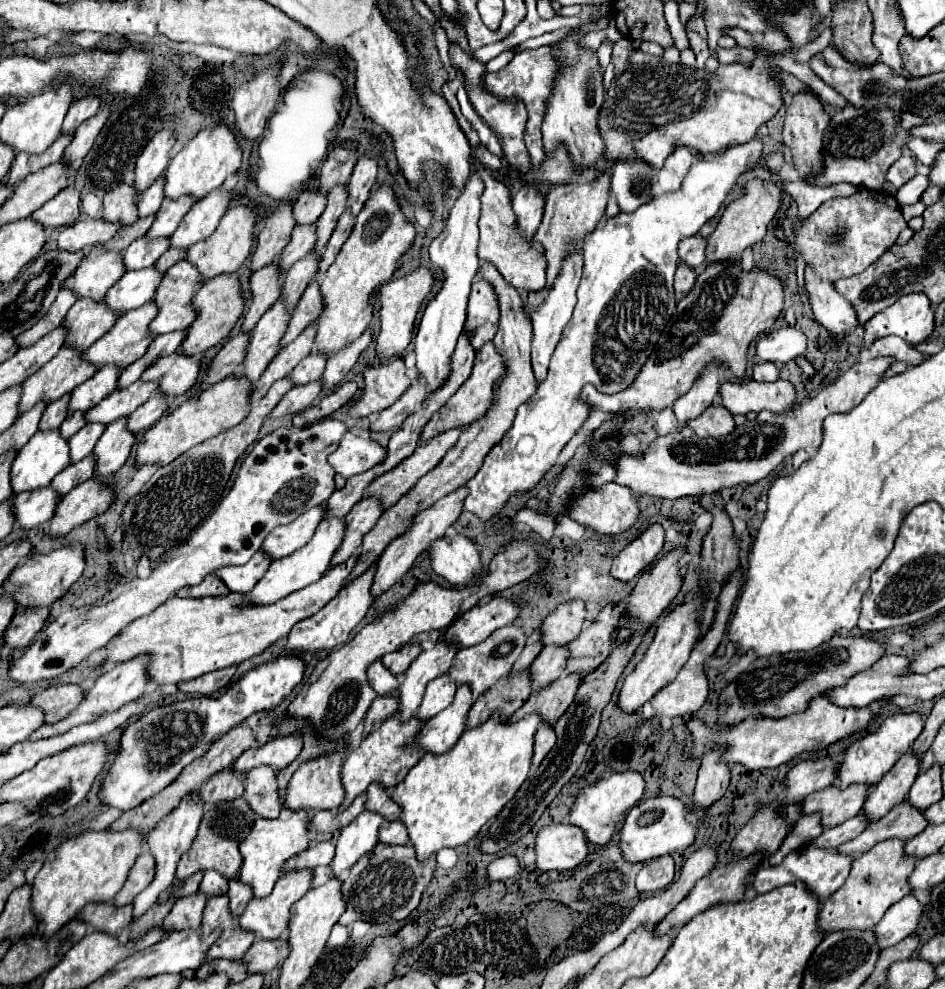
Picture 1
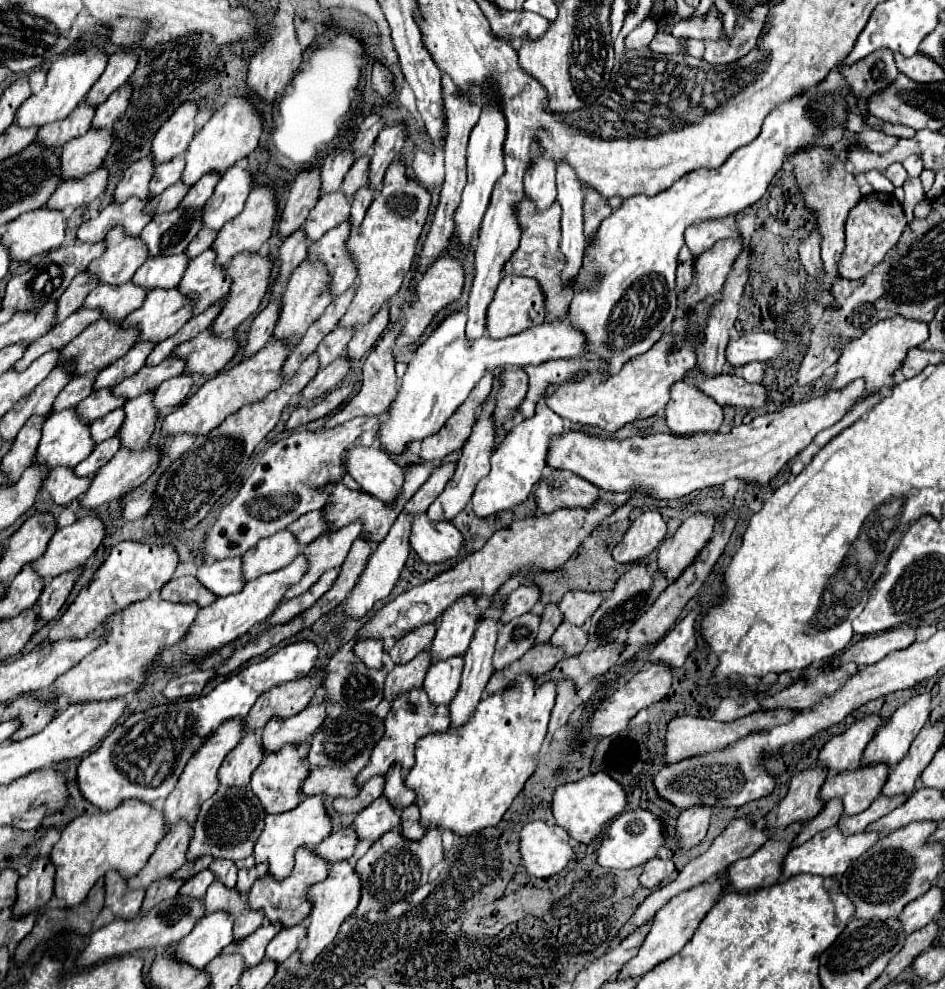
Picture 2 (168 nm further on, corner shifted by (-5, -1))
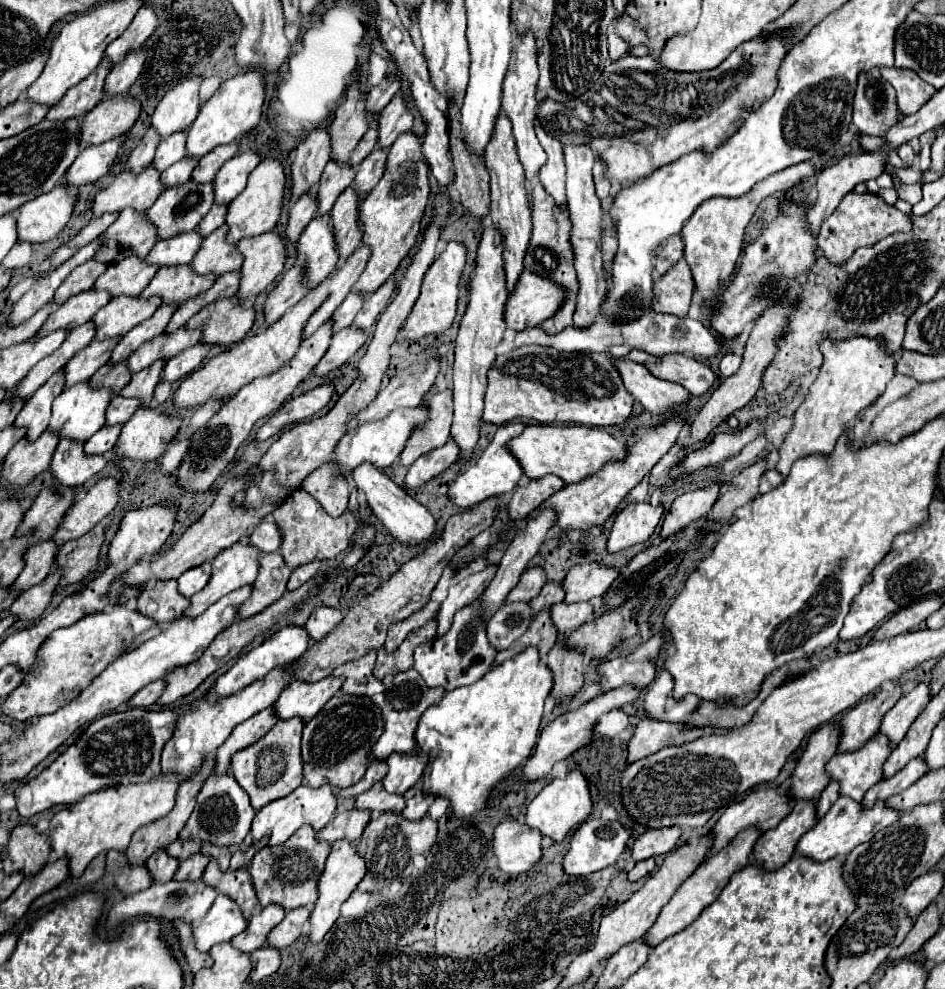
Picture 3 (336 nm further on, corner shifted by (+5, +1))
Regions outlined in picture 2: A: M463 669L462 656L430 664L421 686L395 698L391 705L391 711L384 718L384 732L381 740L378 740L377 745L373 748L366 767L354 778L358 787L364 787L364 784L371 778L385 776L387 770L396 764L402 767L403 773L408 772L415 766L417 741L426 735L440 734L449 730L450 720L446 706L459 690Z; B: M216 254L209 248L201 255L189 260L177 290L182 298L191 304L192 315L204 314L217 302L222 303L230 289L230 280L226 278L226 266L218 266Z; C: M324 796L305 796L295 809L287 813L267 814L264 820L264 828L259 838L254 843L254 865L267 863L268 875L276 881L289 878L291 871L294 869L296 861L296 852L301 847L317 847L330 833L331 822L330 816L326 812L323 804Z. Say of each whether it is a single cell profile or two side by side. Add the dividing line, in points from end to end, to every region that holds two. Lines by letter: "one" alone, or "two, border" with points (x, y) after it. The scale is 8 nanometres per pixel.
A: two, border (421, 686), (428, 699), (434, 705), (445, 706)
B: one
C: one

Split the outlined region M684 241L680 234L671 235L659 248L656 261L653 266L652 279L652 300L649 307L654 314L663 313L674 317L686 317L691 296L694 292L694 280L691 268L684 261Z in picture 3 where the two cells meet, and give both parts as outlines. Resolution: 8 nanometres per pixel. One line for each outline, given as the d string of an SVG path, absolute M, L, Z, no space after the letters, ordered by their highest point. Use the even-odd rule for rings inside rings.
M680 234L671 235L659 248L653 266L652 279L659 280L671 266L684 258L684 241Z
M684 259L679 260L659 280L654 280L649 308L654 314L686 317L693 292L694 280L691 268Z

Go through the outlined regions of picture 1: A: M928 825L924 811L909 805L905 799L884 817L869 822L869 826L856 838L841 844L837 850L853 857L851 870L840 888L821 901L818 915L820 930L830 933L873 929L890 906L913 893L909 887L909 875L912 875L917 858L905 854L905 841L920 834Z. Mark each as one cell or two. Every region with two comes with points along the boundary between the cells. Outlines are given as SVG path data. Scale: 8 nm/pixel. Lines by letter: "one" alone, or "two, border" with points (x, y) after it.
A: two, border (904, 841), (899, 838), (888, 838), (876, 843), (866, 852), (853, 859)

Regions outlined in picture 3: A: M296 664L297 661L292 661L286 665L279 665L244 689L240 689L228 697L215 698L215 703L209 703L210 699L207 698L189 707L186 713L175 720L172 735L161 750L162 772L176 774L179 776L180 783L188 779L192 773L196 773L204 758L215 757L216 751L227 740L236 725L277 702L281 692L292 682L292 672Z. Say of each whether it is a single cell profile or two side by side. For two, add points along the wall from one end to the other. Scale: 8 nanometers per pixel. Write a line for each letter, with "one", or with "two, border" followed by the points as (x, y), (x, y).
A: one

